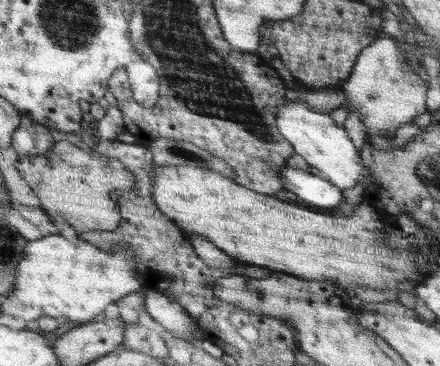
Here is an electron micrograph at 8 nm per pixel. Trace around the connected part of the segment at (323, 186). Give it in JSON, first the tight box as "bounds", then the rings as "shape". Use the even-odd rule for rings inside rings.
{"bounds":[281,165,343,207],"shape":[[[285,165],[281,169],[282,185],[287,192],[293,192],[297,197],[317,207],[339,207],[343,205],[343,191],[325,179]]]}

